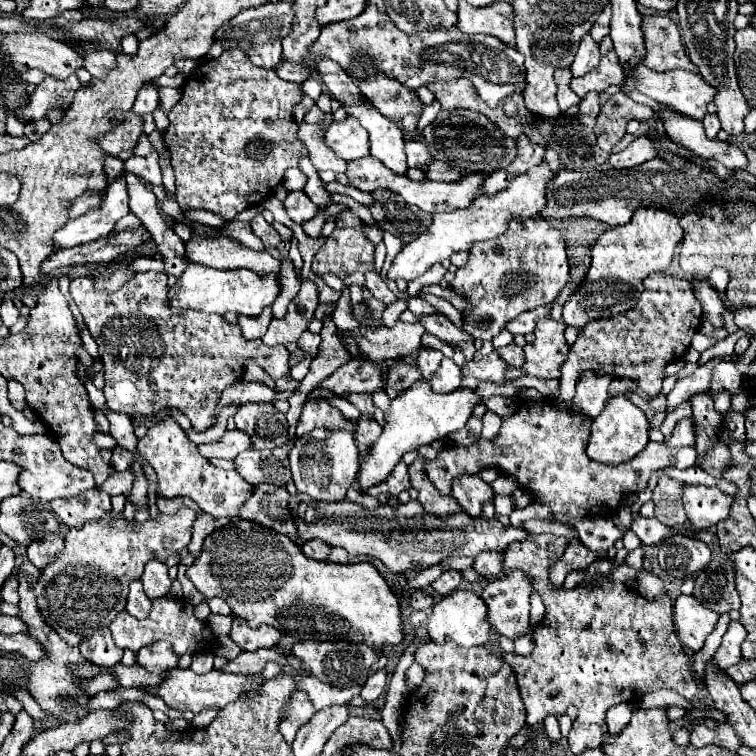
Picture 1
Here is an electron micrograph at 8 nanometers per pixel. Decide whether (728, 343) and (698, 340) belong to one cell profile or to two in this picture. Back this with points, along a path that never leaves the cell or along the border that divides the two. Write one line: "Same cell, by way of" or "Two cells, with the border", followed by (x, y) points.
Two cells, with the border (701, 354), (705, 350), (715, 345), (718, 342), (718, 340)

